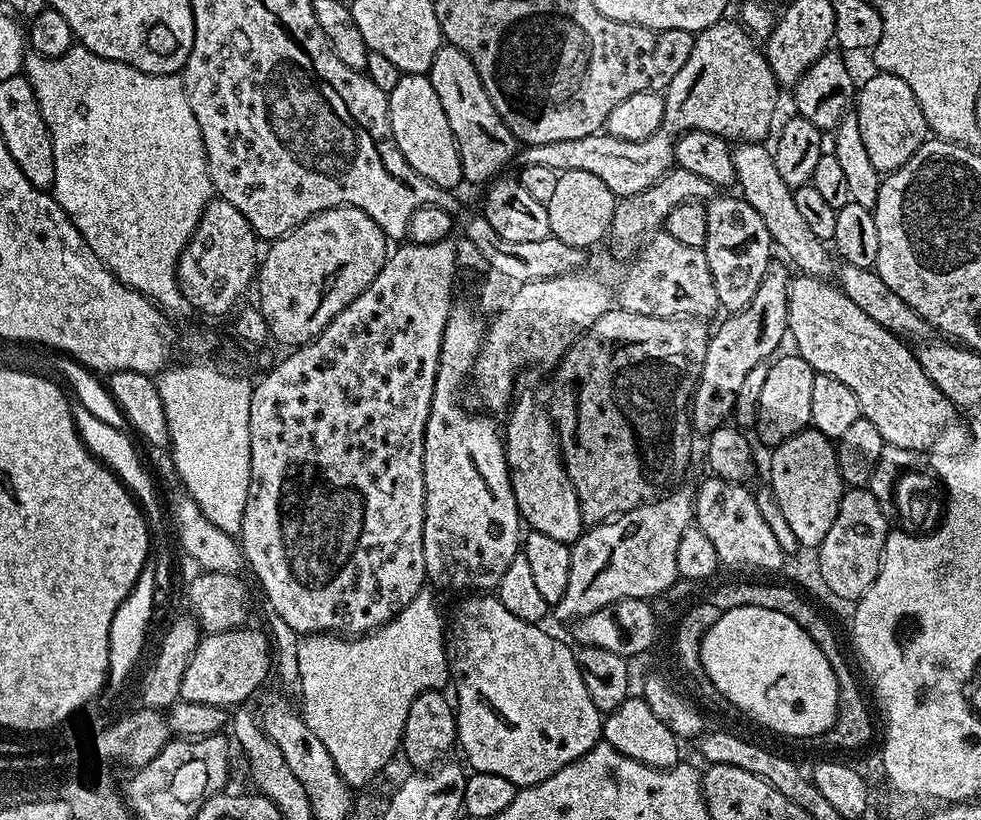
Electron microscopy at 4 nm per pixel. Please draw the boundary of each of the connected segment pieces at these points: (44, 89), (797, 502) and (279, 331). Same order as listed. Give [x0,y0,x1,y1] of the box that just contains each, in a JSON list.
[[22,46,214,314],[768,430,842,546],[256,206,390,346]]

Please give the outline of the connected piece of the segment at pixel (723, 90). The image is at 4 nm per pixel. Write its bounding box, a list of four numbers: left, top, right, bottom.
[518,18,778,198]

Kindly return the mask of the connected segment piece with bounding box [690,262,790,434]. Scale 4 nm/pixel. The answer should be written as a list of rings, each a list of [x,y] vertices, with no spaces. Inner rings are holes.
[[[773,262],[768,265],[762,282],[750,306],[740,312],[725,315],[717,328],[711,329],[706,346],[706,362],[702,362],[702,374],[692,391],[690,419],[697,433],[709,434],[727,425],[733,419],[734,402],[744,380],[754,366],[771,361],[781,351],[780,343],[786,340],[788,330],[788,286],[790,268],[787,263]],[[780,348],[780,349],[779,349]]]

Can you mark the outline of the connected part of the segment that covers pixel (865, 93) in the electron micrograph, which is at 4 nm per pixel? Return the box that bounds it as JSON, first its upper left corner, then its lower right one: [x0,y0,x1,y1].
[858,71,930,174]

